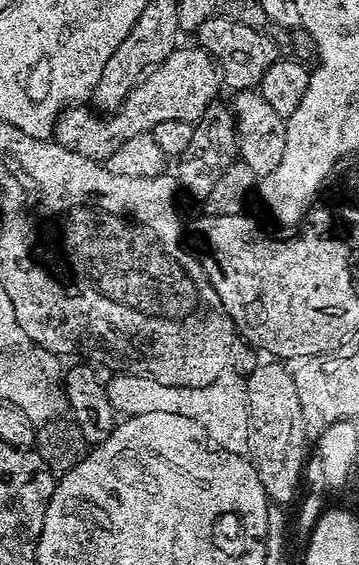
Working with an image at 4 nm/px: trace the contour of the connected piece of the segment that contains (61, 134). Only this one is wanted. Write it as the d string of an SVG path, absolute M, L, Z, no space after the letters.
M177 47L165 59L165 63L152 69L135 85L115 112L100 115L90 108L83 109L81 105L69 107L55 121L53 137L62 148L74 149L91 161L103 163L123 143L135 135L150 133L153 127L157 127L157 123L165 123L168 119L192 123L199 121L216 100L218 89L221 89L221 77L211 57L198 47Z

